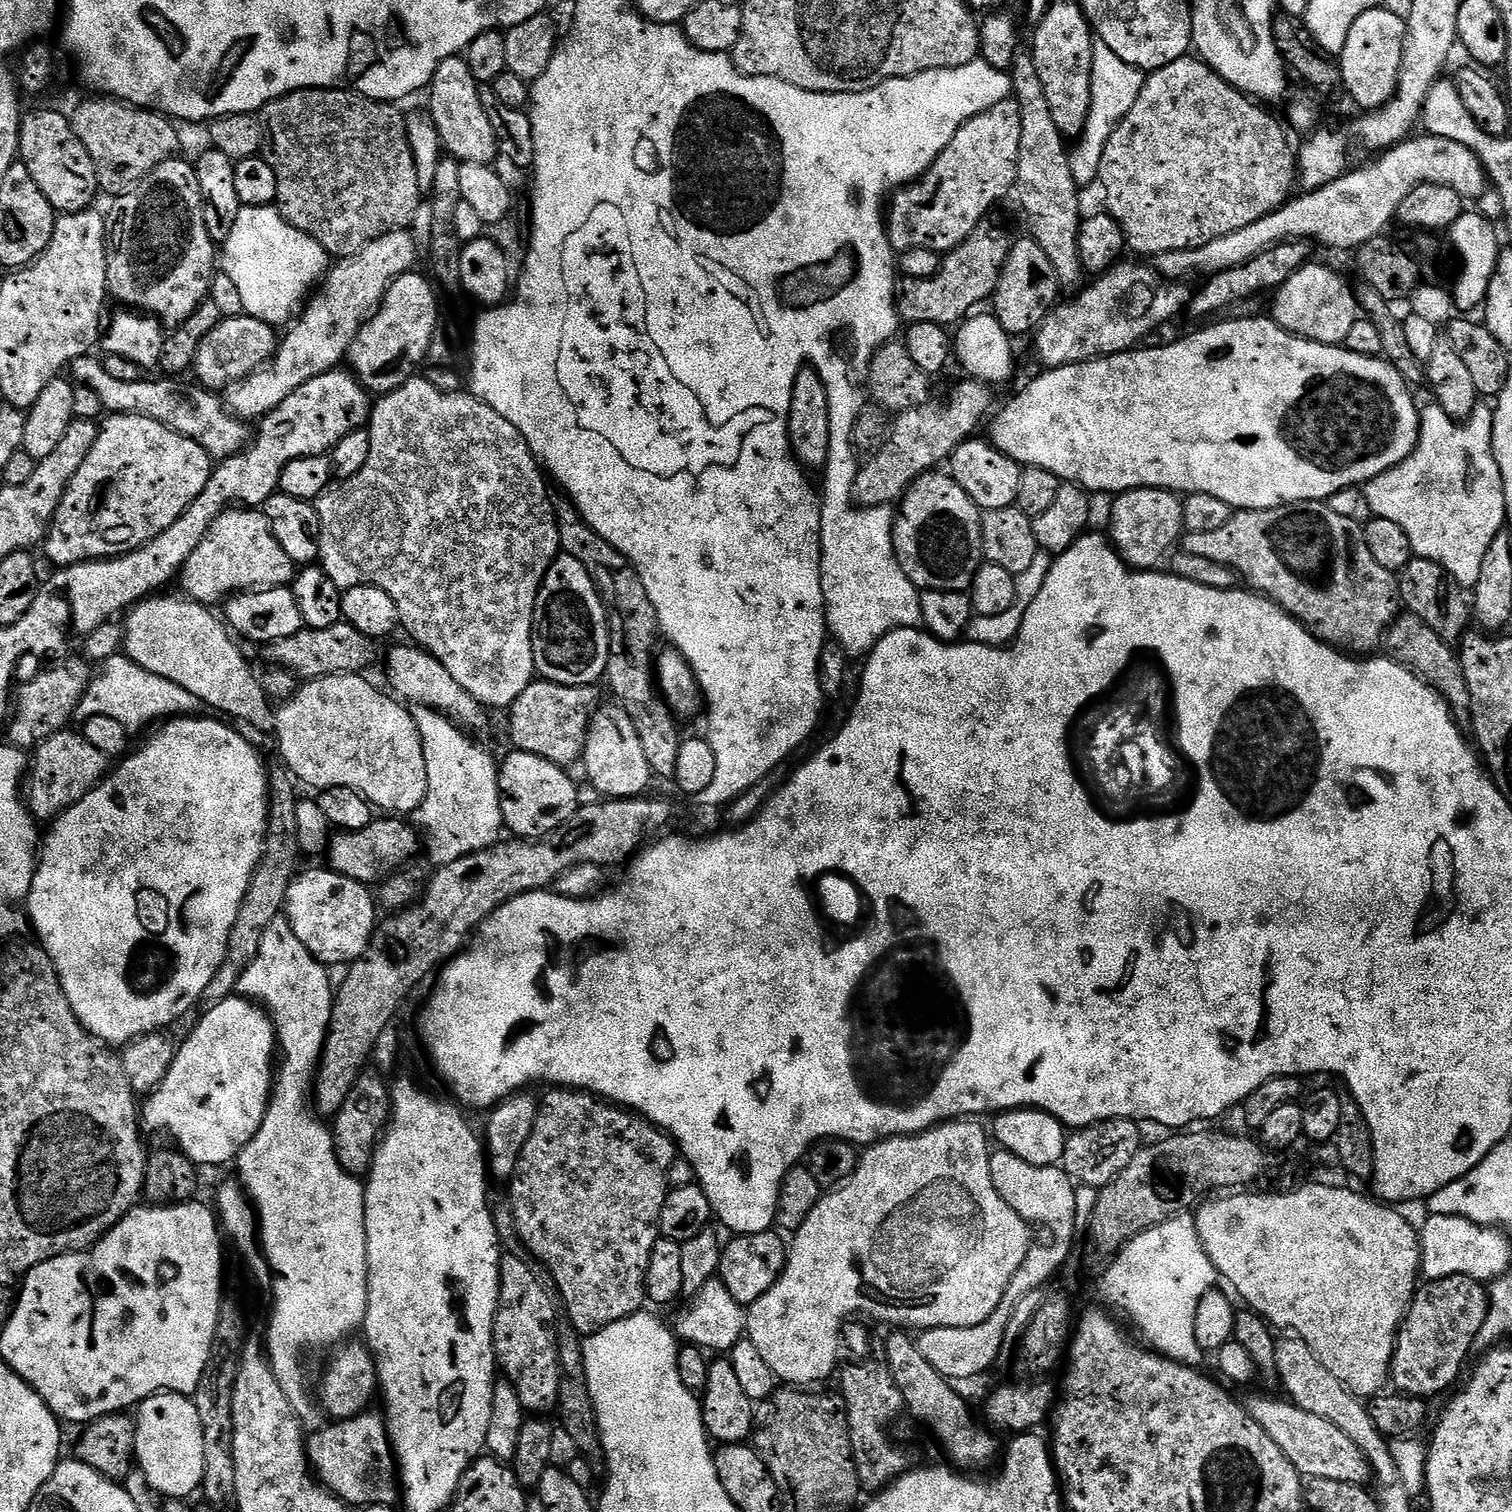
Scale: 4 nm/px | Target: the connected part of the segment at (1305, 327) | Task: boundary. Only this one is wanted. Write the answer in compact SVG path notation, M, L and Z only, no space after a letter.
M1308 262L1292 273L1289 280L1275 289L1276 301L1272 304L1271 319L1294 336L1317 340L1320 344L1345 343L1358 317L1358 305L1353 289L1332 268Z

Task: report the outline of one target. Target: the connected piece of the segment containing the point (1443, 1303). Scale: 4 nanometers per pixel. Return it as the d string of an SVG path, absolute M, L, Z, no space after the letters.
M1451 1276L1417 1287L1396 1334L1391 1387L1405 1396L1421 1398L1433 1398L1446 1391L1459 1378L1468 1355L1473 1355L1487 1313L1488 1288L1474 1278Z

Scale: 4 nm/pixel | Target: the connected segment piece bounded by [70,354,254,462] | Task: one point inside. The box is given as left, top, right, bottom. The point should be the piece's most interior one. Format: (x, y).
(192, 410)

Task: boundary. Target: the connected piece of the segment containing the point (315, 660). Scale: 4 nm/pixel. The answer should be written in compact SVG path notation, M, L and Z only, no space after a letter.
M341 622L329 626L326 630L301 628L298 634L290 638L276 640L263 649L269 665L277 668L289 668L301 681L317 680L323 676L346 676L360 674L376 660L376 648L369 637L364 636L353 624Z

